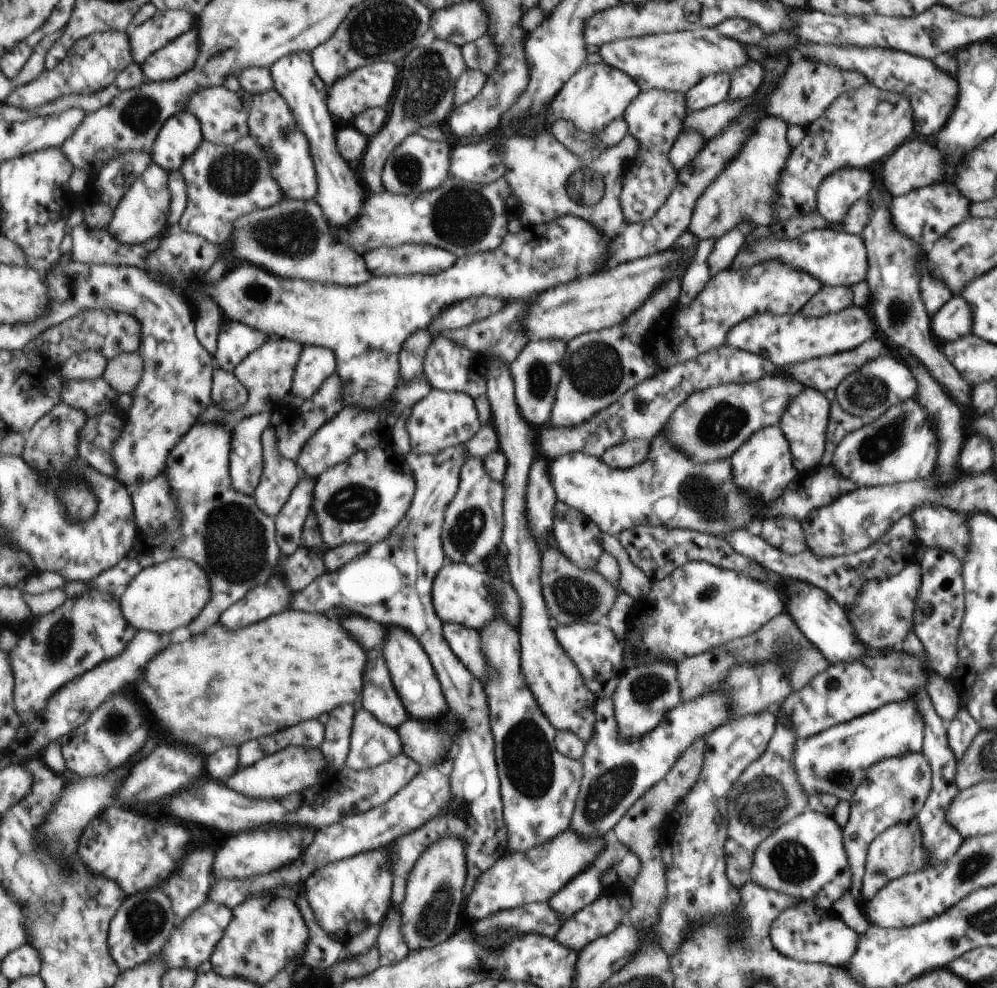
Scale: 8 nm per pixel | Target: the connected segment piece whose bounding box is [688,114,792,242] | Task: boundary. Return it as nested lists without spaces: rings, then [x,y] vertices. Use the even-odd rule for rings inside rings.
[[[761,114],[754,127],[754,134],[746,141],[735,160],[730,162],[731,170],[727,170],[727,174],[723,170],[698,198],[688,229],[697,242],[703,239],[716,241],[741,222],[755,226],[772,224],[776,212],[776,185],[792,152],[786,130],[787,124],[782,119]]]

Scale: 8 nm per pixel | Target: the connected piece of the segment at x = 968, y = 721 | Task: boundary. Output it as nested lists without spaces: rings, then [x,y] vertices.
[[[959,708],[954,717],[945,723],[945,726],[946,741],[957,762],[966,754],[966,750],[970,748],[981,728],[965,708]]]

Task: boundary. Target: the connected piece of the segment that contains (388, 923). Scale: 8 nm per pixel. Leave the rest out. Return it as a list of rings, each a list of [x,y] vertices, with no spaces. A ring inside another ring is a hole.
[[[399,908],[392,910],[385,919],[379,937],[377,938],[377,946],[380,950],[380,963],[383,967],[390,967],[402,963],[410,956],[412,951],[410,946],[404,941],[402,933],[402,916]]]

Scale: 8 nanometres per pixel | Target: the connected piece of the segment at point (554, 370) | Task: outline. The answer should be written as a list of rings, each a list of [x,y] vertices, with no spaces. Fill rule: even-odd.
[[[540,339],[529,341],[515,360],[510,362],[514,394],[522,419],[537,430],[549,423],[552,407],[556,400],[556,391],[563,378],[563,358],[567,354],[567,341],[563,339]]]

